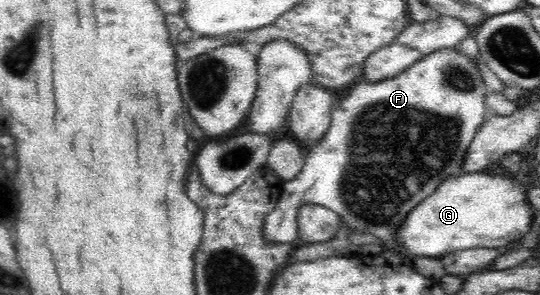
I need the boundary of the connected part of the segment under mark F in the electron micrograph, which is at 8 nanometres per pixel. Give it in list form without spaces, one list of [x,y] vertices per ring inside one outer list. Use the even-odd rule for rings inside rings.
[[[448,47],[423,55],[418,62],[412,63],[412,66],[409,66],[404,72],[397,74],[394,78],[382,80],[380,82],[358,80],[352,85],[352,91],[348,96],[346,96],[344,100],[338,100],[337,104],[333,107],[330,128],[326,130],[326,134],[320,138],[317,146],[306,151],[306,162],[304,168],[302,168],[302,172],[300,172],[300,174],[292,181],[283,182],[281,195],[278,199],[278,204],[276,204],[276,210],[272,210],[272,213],[268,214],[265,219],[264,228],[262,228],[264,239],[276,243],[280,247],[290,248],[292,242],[298,237],[297,213],[304,205],[320,205],[338,214],[341,222],[348,226],[350,230],[360,232],[360,234],[372,234],[372,236],[376,236],[378,240],[382,240],[386,246],[404,250],[404,248],[400,246],[400,242],[396,240],[396,230],[404,224],[408,212],[410,212],[416,204],[420,204],[428,194],[432,194],[432,192],[436,190],[436,186],[438,186],[444,178],[448,178],[448,176],[460,176],[460,174],[462,174],[460,166],[464,164],[464,162],[462,162],[462,160],[466,158],[464,154],[468,152],[468,147],[474,142],[474,136],[476,136],[476,132],[479,131],[478,128],[483,124],[484,111],[486,107],[488,107],[484,103],[484,99],[488,93],[486,85],[484,84],[484,79],[482,79],[482,75],[480,75],[478,65],[476,65],[470,57],[458,53],[458,49],[455,47]],[[410,178],[416,178],[416,182],[418,182],[418,184],[414,182],[414,188],[408,188],[408,186],[406,186],[406,182],[408,182]]]

